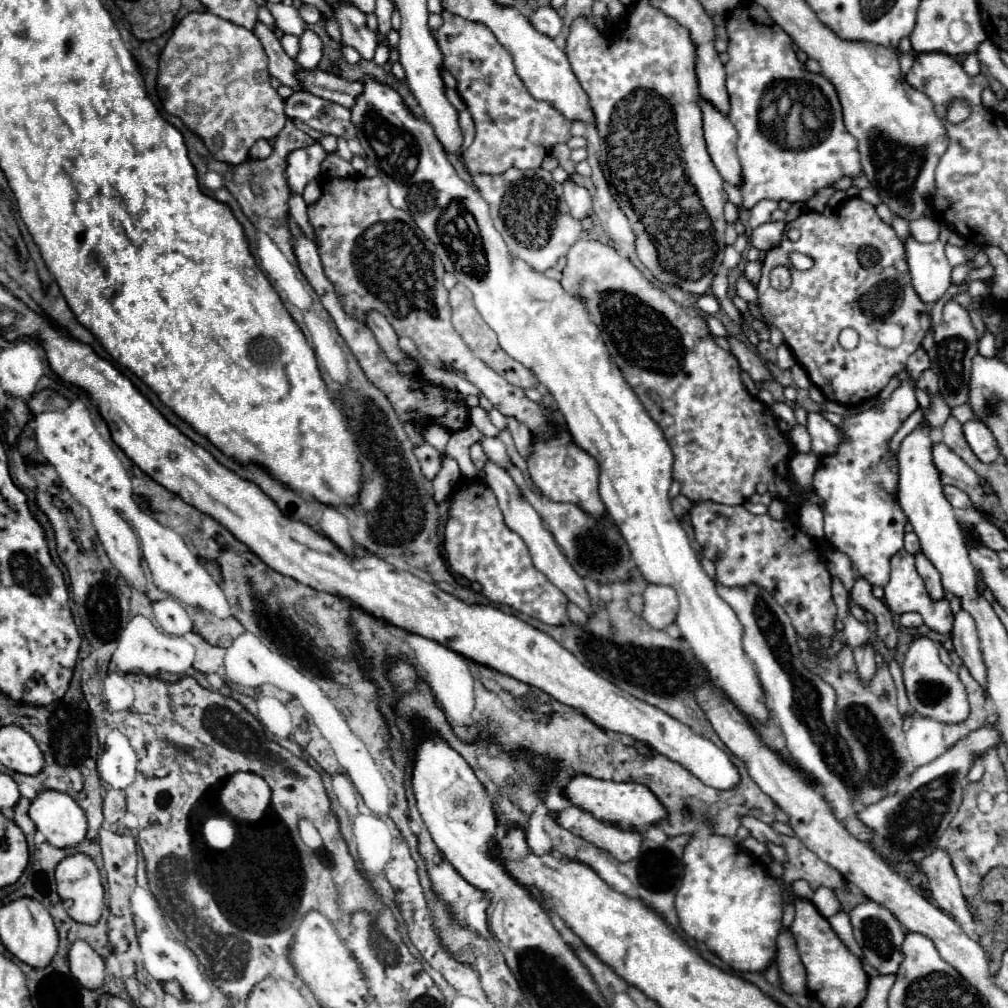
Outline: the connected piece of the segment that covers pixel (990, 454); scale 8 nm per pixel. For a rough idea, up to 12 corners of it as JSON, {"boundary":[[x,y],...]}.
{"boundary":[[981,420],[963,424],[965,438],[981,462],[1001,458],[997,440]]}

